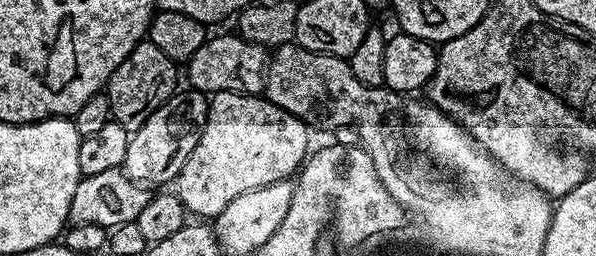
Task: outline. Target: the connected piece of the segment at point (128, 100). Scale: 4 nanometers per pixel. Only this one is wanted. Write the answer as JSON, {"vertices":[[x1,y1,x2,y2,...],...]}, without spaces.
{"vertices":[[149,42,137,44,132,54,128,54,128,58,124,58,120,66,116,66,116,70,110,75,109,84,104,89,110,98,112,119,131,134,144,126,144,122,148,122,154,111,179,87,180,72,174,68,177,68,175,61,170,60,164,50,156,50,156,46]]}

